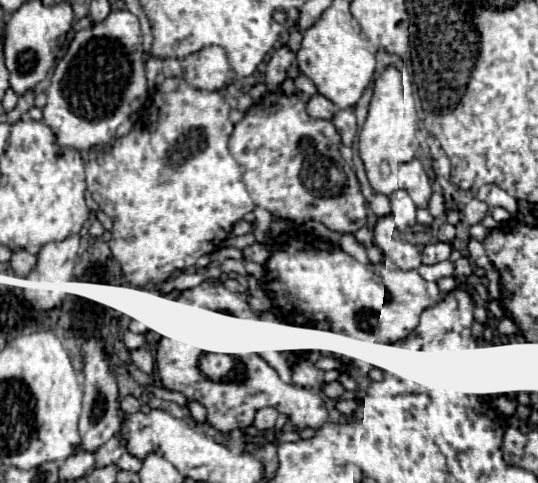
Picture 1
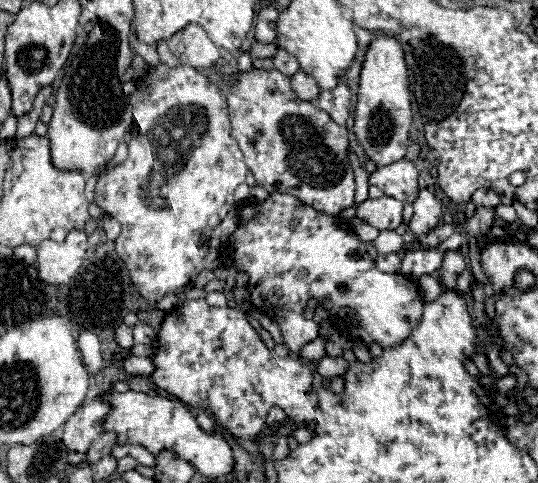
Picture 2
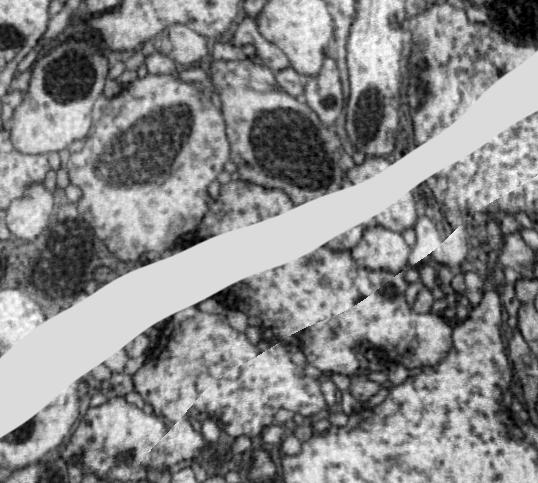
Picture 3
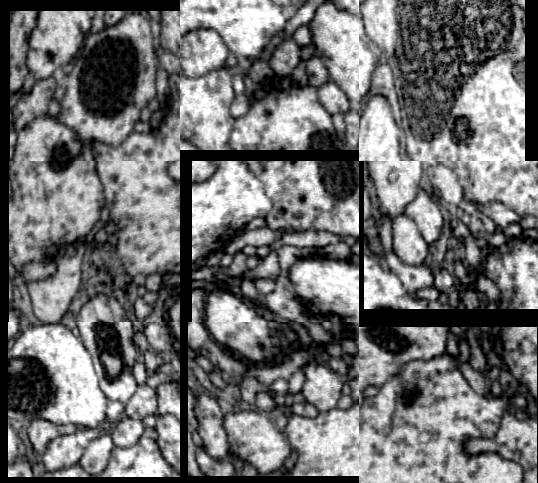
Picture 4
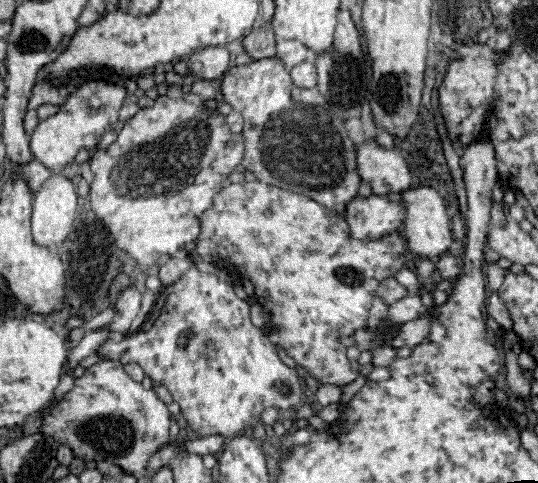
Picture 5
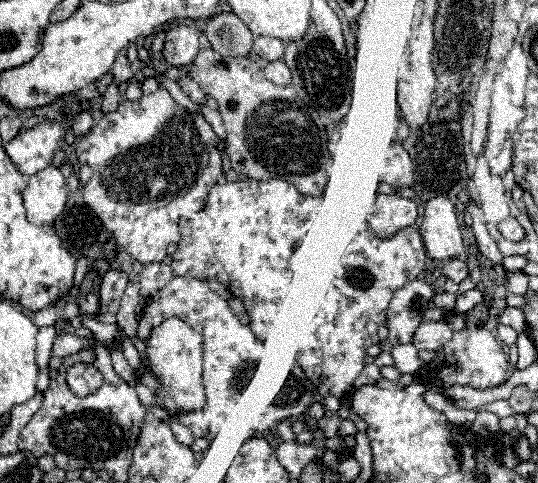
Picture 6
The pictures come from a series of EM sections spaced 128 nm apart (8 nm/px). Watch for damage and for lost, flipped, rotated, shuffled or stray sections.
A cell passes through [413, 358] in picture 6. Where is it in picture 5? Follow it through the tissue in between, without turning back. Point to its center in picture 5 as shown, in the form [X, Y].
[386, 354]

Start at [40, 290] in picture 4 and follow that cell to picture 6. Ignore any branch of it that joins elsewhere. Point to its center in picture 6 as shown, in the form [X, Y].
[44, 197]

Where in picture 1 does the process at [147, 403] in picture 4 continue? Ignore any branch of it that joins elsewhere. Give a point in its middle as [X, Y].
[108, 455]

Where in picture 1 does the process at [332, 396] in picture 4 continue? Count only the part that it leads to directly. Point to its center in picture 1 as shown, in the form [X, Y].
[232, 403]

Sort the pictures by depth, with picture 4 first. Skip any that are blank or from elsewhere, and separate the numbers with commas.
4, 1, 2, 3, 5, 6

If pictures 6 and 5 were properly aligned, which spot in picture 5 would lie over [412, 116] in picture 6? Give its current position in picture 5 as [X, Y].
[395, 99]

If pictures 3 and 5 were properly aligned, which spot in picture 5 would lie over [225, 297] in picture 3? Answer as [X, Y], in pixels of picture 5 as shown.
[219, 256]

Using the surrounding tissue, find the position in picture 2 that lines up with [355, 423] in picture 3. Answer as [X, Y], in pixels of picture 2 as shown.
[333, 406]

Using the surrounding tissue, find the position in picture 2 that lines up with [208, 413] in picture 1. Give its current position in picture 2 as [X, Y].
[218, 400]

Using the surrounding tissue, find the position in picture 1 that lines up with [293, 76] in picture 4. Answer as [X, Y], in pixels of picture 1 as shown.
[289, 97]

